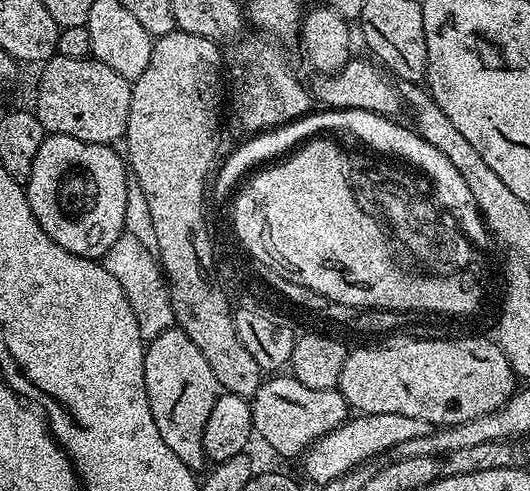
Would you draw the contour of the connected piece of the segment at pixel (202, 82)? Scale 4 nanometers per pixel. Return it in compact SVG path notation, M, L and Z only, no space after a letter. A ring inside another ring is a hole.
M176 30L154 39L147 70L132 81L131 114L127 114L123 152L131 175L139 178L139 190L143 190L147 197L147 207L151 209L151 218L155 222L159 263L169 285L176 327L182 328L187 338L203 350L207 366L211 366L218 385L225 392L252 398L263 383L263 370L259 362L251 358L247 346L239 342L233 321L234 309L215 275L215 268L213 272L213 244L209 241L209 228L205 225L205 179L210 179L215 168L213 159L217 156L217 131L221 128L223 97L227 92L223 72L221 76L221 52L217 48L220 47L212 40Z

